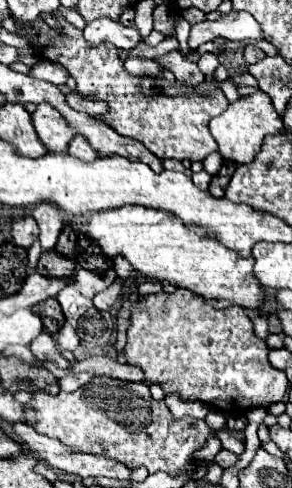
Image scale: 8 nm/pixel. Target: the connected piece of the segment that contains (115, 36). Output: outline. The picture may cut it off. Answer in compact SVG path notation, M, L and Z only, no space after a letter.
M99 17L85 25L83 37L89 45L113 43L121 49L131 49L139 43L139 31L135 27L125 27L119 21L111 21L109 17Z

